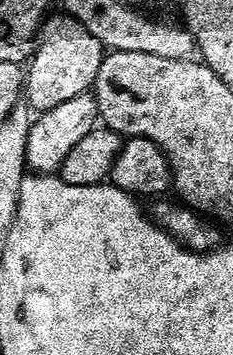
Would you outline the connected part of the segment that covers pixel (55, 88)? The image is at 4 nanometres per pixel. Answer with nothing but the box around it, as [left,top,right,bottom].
[23,16,95,114]

